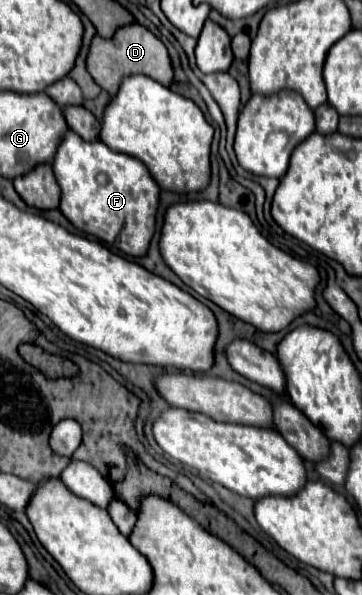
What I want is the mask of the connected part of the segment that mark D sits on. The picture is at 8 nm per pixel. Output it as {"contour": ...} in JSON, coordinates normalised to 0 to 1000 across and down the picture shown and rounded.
{"contour":[[[378,37],[323,47],[323,57],[312,57],[312,64],[301,67],[262,57],[246,77],[246,91],[240,91],[240,118],[257,128],[257,134],[301,158],[318,158],[334,131],[356,124],[401,124],[456,145],[467,145],[478,131],[472,101],[467,101],[456,74]]]}

